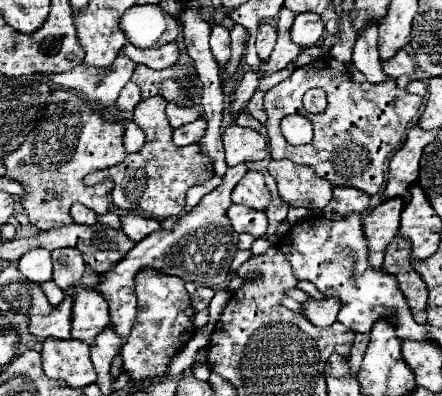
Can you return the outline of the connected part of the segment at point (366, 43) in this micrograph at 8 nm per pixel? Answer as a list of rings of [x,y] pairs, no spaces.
[[[369,25],[357,39],[353,49],[353,65],[367,77],[369,83],[381,83],[389,79],[383,73],[377,53],[377,25]]]

